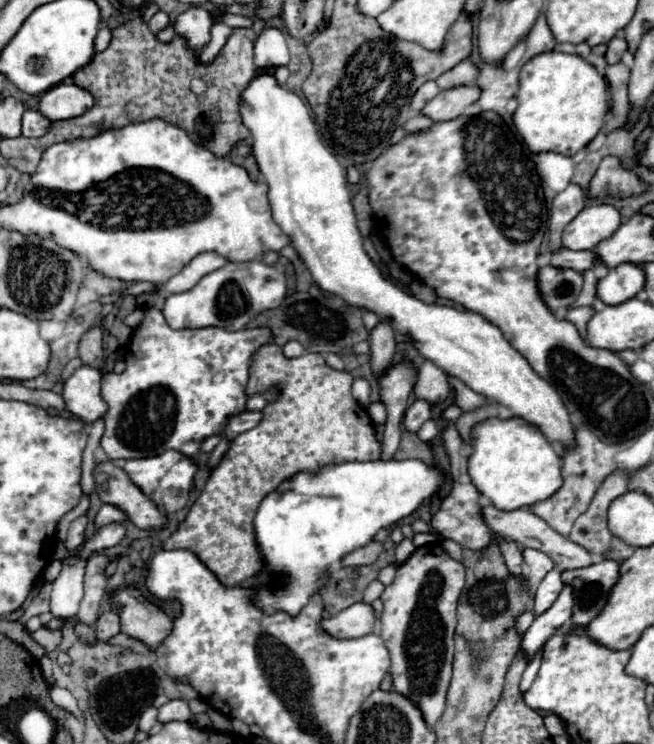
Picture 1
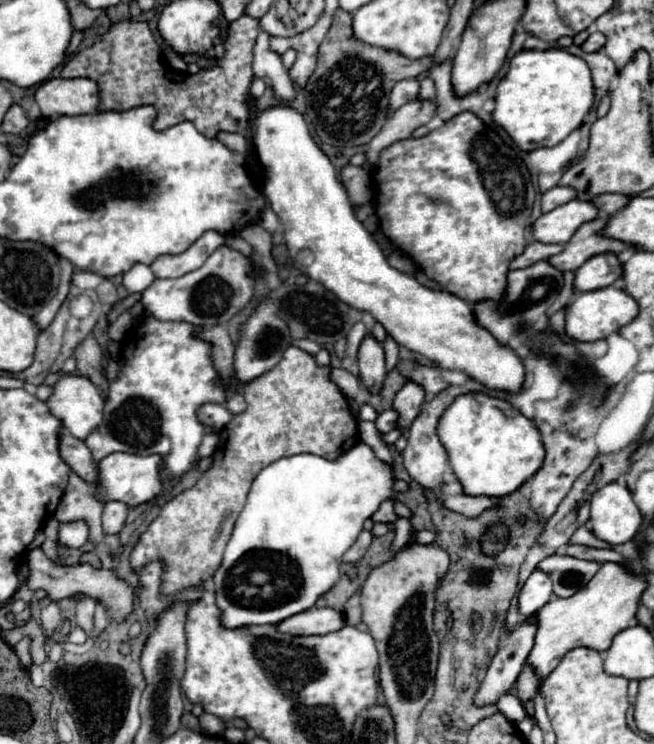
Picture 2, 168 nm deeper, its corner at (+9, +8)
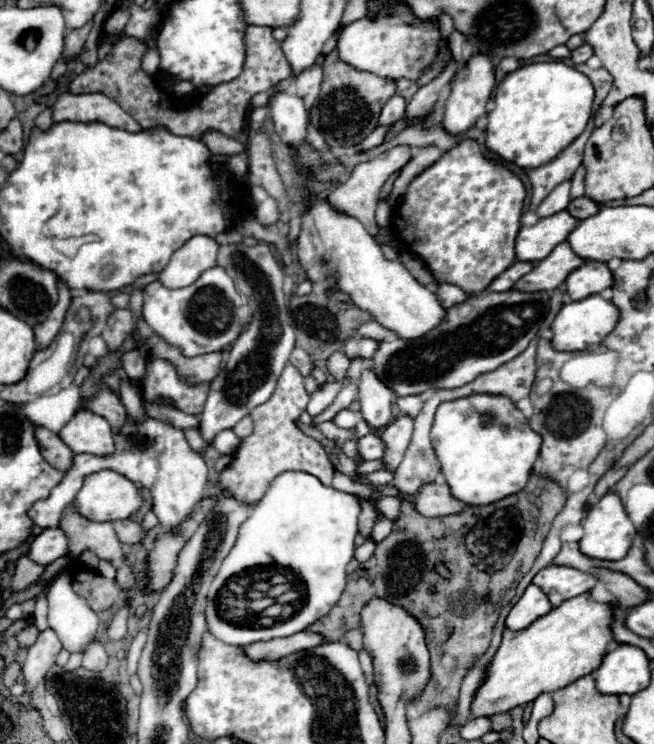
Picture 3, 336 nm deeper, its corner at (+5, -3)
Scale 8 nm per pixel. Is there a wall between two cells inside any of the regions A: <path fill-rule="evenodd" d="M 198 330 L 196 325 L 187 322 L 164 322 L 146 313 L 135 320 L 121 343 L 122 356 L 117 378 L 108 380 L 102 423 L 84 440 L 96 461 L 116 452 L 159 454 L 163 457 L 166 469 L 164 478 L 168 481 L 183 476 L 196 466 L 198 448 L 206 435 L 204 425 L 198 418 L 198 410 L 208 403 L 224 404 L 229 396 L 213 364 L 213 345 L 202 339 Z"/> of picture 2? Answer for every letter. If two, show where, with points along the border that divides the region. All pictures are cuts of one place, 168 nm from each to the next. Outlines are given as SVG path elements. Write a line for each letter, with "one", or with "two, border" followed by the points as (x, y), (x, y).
A: one

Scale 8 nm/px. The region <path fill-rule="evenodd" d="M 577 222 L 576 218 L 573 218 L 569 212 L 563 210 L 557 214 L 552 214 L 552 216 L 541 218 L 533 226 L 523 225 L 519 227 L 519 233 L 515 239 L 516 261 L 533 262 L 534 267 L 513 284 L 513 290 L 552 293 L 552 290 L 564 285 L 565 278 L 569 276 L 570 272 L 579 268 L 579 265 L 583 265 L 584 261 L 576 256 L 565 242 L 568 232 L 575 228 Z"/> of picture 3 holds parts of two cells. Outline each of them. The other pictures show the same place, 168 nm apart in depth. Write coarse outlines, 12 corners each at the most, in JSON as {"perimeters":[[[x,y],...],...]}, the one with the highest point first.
{"perimeters":[[[563,210],[520,226],[516,261],[543,260],[577,222]],[[566,242],[534,262],[512,289],[552,293],[583,262]]]}

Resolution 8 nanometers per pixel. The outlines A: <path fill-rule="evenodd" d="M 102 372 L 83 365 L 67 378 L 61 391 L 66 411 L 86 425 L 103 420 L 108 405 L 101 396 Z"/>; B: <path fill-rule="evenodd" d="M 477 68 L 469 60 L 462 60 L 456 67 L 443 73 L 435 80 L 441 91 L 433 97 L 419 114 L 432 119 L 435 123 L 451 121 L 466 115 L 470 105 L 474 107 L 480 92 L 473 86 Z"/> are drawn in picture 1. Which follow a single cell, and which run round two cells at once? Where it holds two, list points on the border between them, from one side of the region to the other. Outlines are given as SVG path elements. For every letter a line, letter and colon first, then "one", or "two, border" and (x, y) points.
A: one
B: two, border (472, 84), (468, 83), (459, 87), (441, 90)

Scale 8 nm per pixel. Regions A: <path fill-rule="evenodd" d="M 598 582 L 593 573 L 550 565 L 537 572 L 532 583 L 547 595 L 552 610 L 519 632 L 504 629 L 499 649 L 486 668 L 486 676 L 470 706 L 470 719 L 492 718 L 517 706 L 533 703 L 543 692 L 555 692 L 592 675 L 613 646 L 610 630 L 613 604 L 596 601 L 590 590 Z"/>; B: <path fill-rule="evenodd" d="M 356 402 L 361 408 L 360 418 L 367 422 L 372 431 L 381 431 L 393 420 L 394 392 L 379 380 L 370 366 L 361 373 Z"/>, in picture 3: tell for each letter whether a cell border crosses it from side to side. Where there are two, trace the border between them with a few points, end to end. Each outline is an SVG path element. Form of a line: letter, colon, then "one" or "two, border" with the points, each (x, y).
A: two, border (589, 593), (581, 593), (570, 597), (552, 609)
B: one

